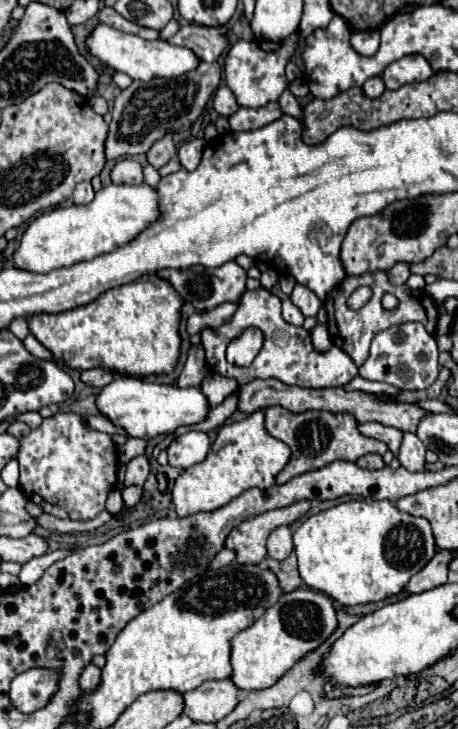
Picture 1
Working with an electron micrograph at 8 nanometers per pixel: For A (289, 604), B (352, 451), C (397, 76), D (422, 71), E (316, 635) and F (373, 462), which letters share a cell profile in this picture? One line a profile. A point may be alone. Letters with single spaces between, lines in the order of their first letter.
A E
B
C D
F

